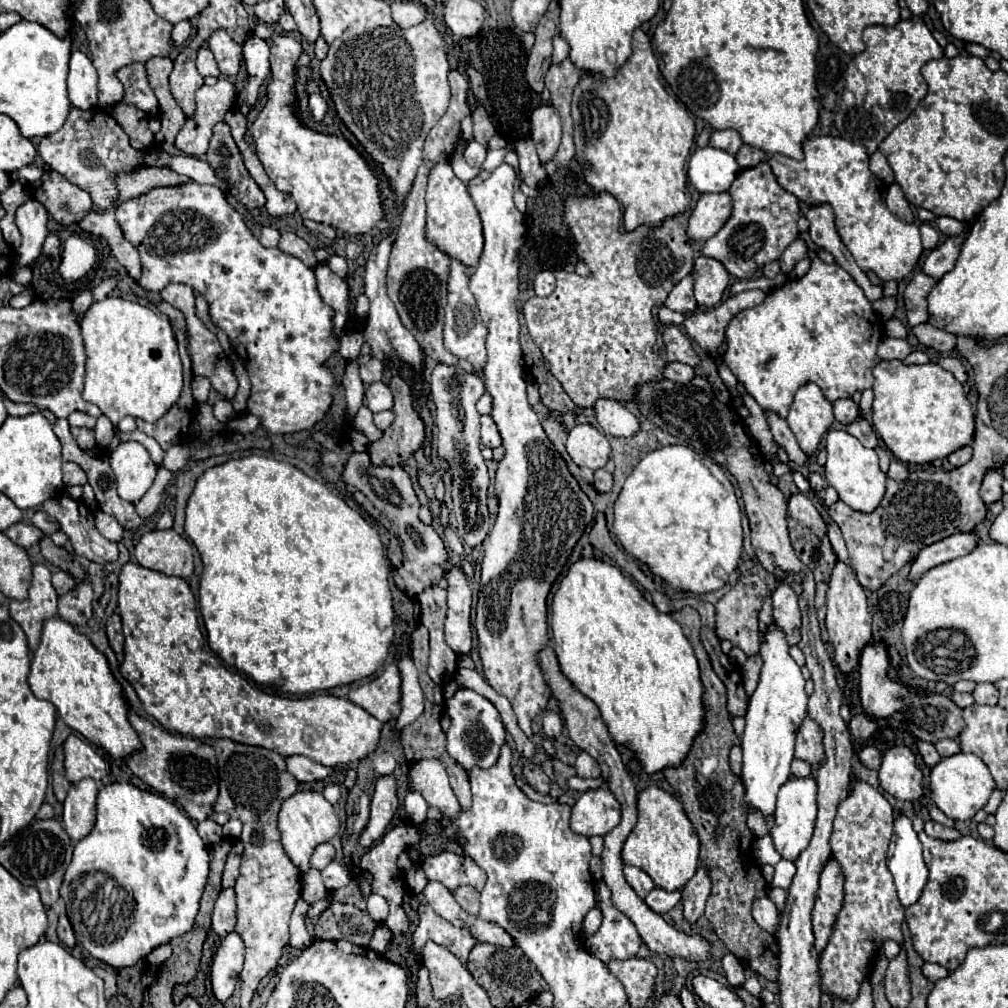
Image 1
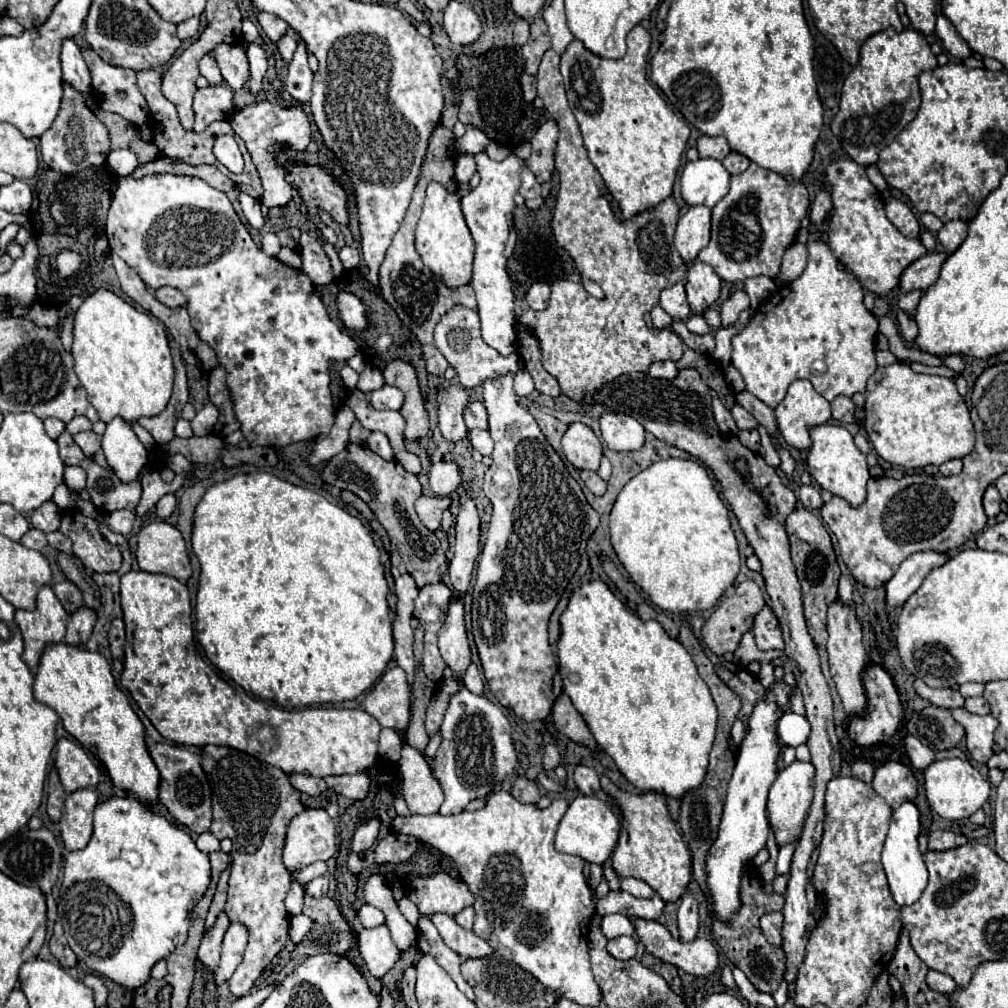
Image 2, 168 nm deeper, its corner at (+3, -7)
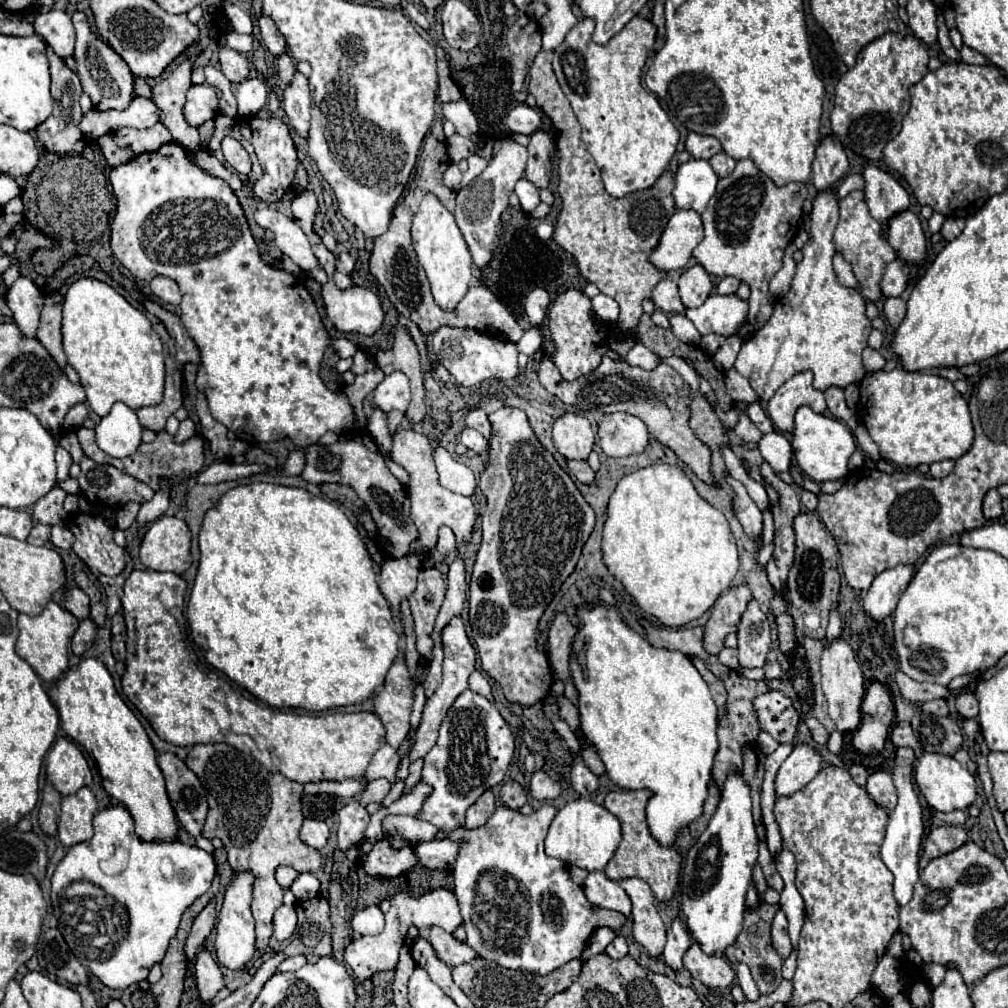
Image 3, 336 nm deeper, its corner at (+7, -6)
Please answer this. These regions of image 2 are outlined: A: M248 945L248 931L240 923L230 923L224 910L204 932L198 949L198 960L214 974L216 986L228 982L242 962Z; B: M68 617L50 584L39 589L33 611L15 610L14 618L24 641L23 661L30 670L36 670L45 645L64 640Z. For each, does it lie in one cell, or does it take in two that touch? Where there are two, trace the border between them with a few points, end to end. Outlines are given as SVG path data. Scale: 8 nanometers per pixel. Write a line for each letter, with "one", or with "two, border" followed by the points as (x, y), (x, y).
A: two, border (230, 923), (222, 938), (219, 960), (213, 973)
B: one

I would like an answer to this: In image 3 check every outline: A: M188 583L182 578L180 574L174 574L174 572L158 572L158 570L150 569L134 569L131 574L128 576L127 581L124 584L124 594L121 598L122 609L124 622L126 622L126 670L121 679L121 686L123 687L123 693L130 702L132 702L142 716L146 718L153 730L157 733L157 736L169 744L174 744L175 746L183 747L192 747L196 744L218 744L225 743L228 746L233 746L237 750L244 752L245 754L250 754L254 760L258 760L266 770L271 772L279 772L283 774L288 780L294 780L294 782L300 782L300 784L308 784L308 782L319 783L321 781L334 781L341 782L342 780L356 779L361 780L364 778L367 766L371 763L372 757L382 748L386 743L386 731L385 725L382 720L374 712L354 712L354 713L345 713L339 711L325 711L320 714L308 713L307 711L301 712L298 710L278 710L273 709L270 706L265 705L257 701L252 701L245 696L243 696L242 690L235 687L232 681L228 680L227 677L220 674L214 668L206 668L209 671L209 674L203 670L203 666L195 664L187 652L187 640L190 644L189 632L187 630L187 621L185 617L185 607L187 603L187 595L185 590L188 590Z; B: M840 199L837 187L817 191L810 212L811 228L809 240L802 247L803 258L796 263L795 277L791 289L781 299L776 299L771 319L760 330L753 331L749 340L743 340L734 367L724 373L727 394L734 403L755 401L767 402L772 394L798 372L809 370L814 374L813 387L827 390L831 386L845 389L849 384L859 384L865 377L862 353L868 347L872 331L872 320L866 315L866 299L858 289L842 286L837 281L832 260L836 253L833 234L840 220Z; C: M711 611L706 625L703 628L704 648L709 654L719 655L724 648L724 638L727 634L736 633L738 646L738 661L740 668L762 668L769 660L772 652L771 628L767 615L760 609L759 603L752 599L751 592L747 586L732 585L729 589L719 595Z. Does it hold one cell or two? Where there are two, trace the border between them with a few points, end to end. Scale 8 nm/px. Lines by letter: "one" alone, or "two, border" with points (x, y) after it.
A: one
B: two, border (734, 366), (750, 383), (750, 387), (759, 400)
C: two, border (751, 598), (740, 616), (736, 632)

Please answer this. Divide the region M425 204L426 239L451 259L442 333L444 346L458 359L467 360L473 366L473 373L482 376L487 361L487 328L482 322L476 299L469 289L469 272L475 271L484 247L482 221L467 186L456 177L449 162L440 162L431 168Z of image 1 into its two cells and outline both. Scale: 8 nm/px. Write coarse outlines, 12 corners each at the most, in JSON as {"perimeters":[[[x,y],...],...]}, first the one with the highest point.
{"perimeters":[[[449,162],[431,168],[425,235],[475,271],[482,221]],[[451,258],[442,339],[482,376],[487,328],[467,266]]]}

